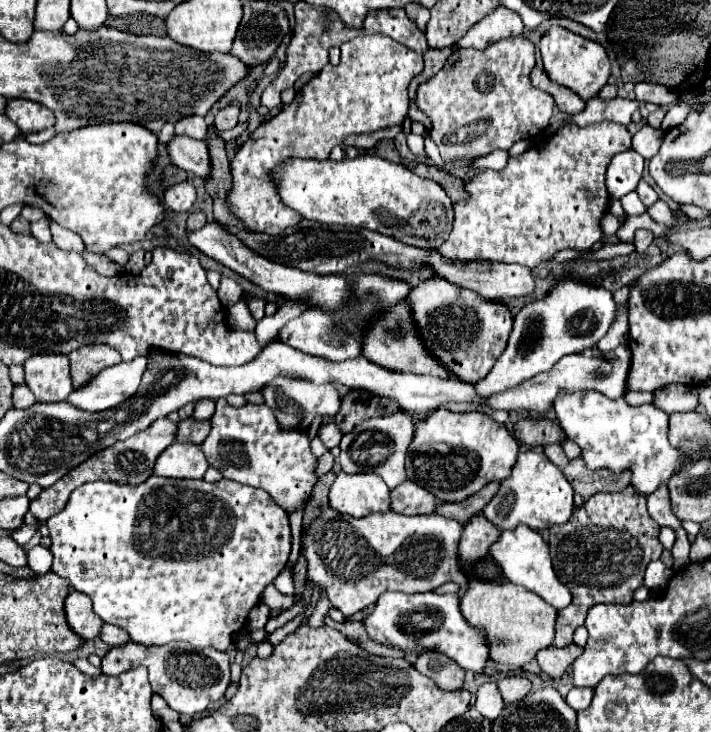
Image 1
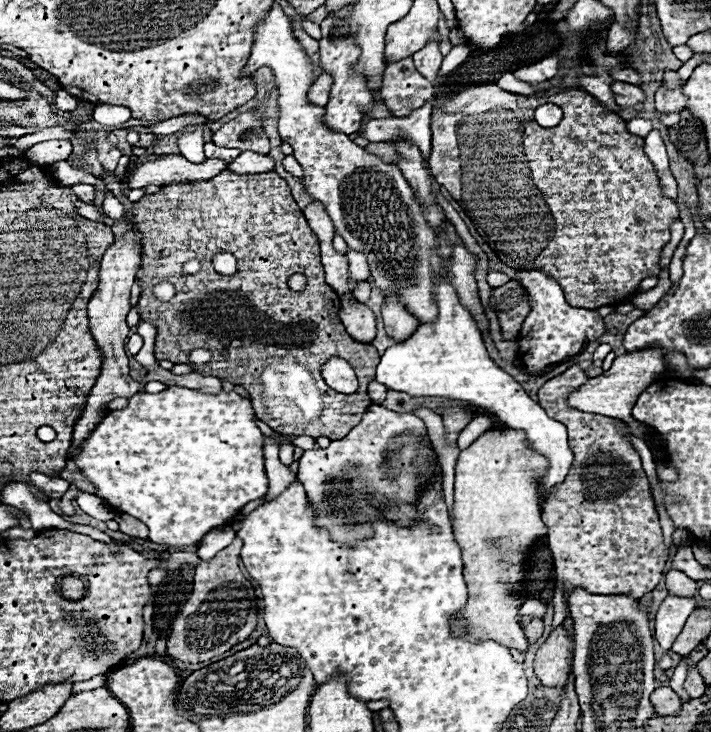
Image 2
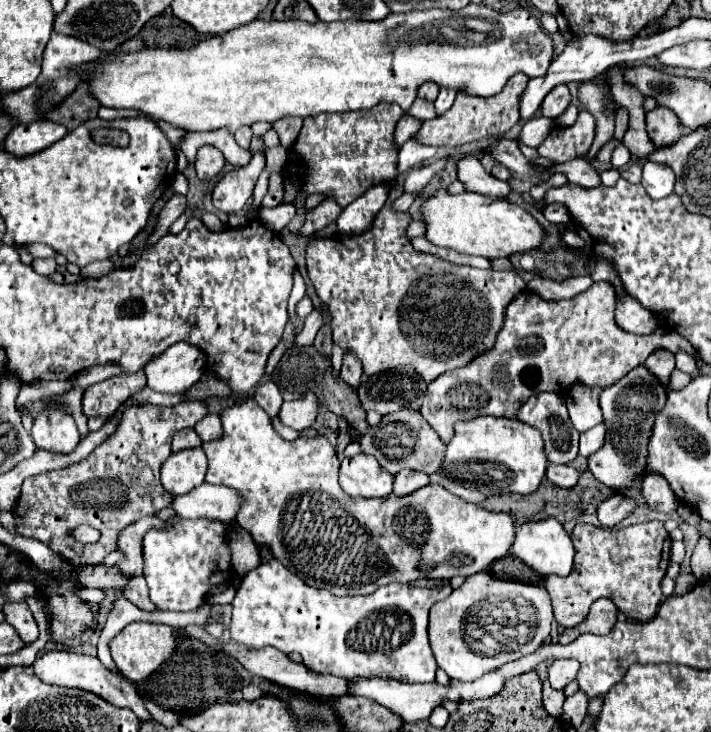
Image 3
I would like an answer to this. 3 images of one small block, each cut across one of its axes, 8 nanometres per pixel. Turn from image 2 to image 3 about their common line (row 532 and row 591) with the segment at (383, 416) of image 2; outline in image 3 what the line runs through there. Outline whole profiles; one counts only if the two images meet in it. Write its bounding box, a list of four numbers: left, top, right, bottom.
[202,396,516,596]

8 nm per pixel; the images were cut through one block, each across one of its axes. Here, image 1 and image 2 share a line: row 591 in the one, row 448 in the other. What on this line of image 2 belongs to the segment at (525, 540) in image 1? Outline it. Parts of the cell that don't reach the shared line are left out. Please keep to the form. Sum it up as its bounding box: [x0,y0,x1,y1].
[376,280,572,498]

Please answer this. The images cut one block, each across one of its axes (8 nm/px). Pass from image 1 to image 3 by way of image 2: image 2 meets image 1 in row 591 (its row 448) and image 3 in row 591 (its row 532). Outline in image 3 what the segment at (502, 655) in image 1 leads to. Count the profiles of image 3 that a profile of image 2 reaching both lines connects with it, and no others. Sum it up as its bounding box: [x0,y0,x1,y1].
[428,572,554,682]

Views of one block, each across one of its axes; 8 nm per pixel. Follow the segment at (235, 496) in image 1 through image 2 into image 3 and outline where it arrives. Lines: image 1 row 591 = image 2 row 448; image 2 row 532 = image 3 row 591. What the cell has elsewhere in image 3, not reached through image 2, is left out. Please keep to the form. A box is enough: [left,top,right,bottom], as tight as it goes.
[144,516,230,610]

